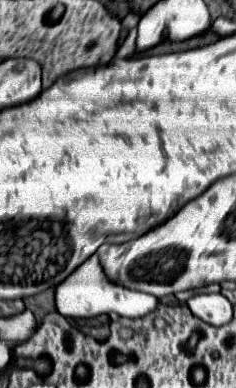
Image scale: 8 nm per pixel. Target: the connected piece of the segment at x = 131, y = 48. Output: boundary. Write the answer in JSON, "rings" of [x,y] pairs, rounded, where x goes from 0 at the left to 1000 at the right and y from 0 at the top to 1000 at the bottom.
{"rings":[[[555,75],[555,80],[538,85],[513,126],[496,131],[496,147],[521,152],[521,147],[555,147],[555,142],[572,137],[572,95],[581,95],[581,75]]]}

